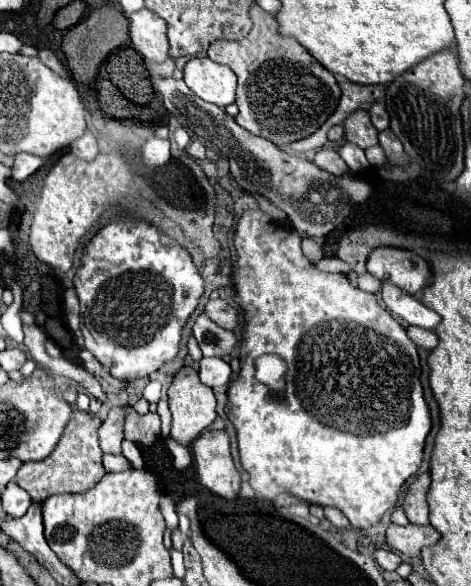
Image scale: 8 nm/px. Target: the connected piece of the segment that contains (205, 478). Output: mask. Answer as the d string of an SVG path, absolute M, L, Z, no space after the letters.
M207 429L191 445L195 447L195 473L199 483L211 493L231 501L239 495L241 475L231 459L229 435L225 431Z

